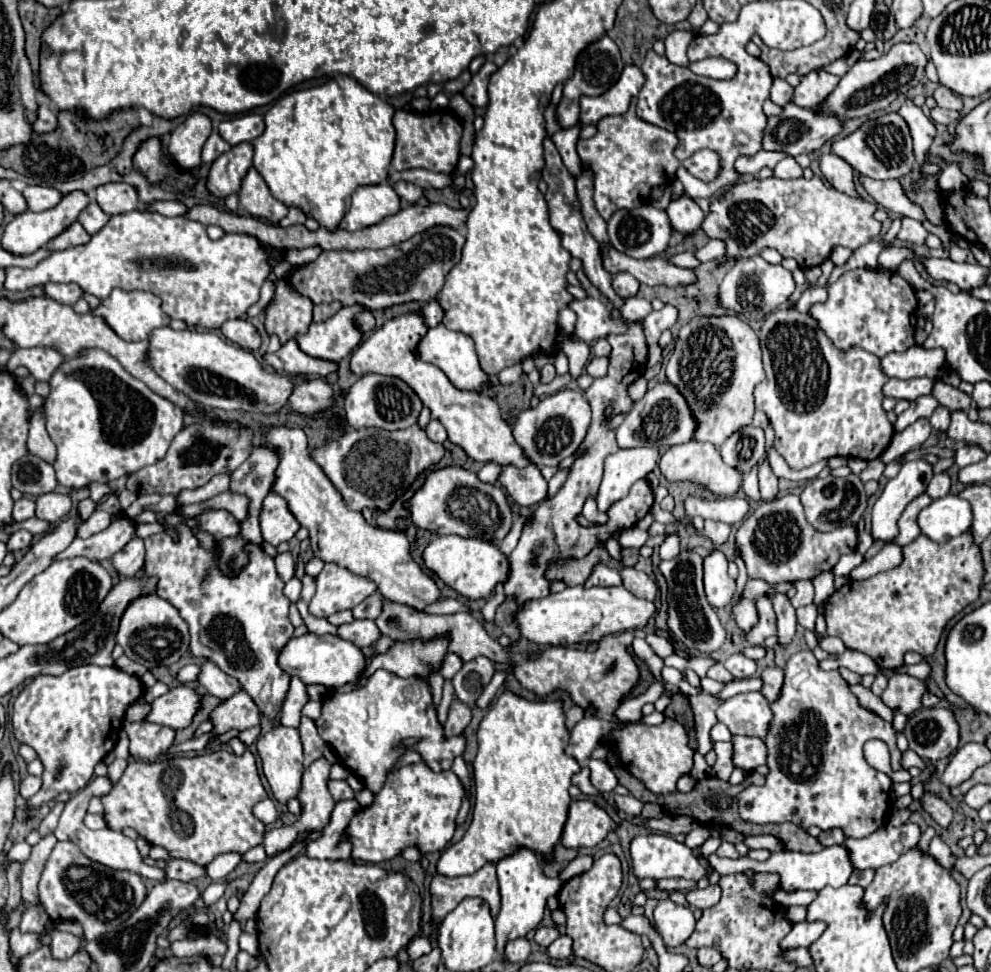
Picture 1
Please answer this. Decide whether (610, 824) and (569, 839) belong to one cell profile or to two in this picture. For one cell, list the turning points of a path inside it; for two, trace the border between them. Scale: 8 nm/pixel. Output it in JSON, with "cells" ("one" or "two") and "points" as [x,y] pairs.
{"cells":"one","points":[[596,818]]}

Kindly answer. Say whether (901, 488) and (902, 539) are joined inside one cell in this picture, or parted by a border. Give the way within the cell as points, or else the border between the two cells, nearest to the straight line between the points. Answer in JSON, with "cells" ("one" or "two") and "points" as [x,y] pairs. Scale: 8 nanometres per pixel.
{"cells":"two","points":[[892,542],[898,536],[897,522],[900,520],[906,505],[918,497],[918,495],[926,492]]}

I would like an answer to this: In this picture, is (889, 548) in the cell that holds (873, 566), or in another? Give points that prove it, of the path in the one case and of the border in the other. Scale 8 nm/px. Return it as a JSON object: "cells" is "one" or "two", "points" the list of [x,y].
{"cells":"one","points":[[882,558]]}

